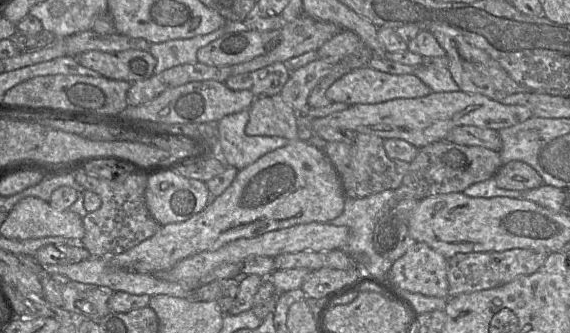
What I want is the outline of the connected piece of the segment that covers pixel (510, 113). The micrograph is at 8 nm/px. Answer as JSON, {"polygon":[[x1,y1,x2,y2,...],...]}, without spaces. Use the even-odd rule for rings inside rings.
{"polygon":[[432,92,419,98,397,98,375,104,354,104,347,109,326,117,311,120,313,133,325,126,368,133,383,139,403,139,419,150,431,143,445,140,447,134,458,126,476,126,501,130,526,121,531,110,523,105,505,105,482,94,455,92]]}

